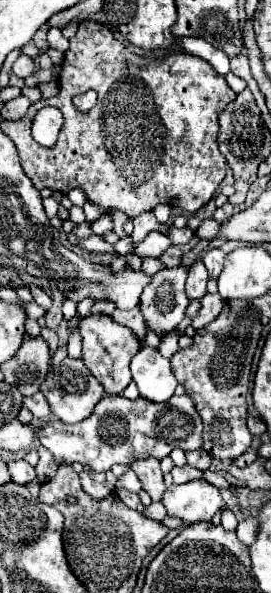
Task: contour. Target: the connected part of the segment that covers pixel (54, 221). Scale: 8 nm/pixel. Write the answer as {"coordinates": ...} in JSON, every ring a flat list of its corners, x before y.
{"coordinates":[[53,197,44,198,42,203,49,218,49,222,53,225,53,227,59,230,62,227,62,221,57,216,60,203]]}

